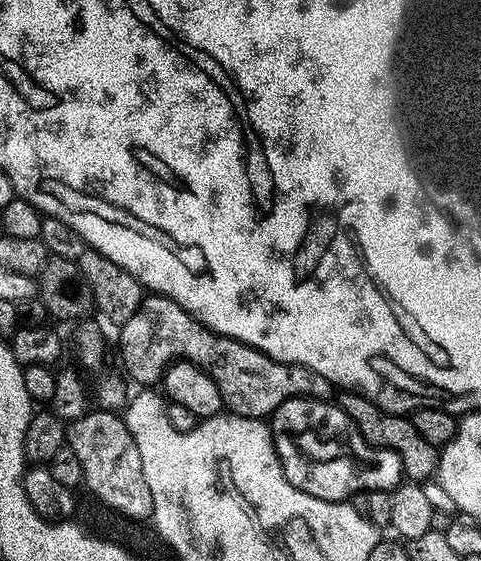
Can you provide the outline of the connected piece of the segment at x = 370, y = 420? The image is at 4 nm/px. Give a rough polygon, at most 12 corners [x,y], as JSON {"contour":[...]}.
{"contour":[[362,393],[339,408],[370,445],[393,451],[408,482],[436,476],[440,450],[410,416],[385,413]]}

